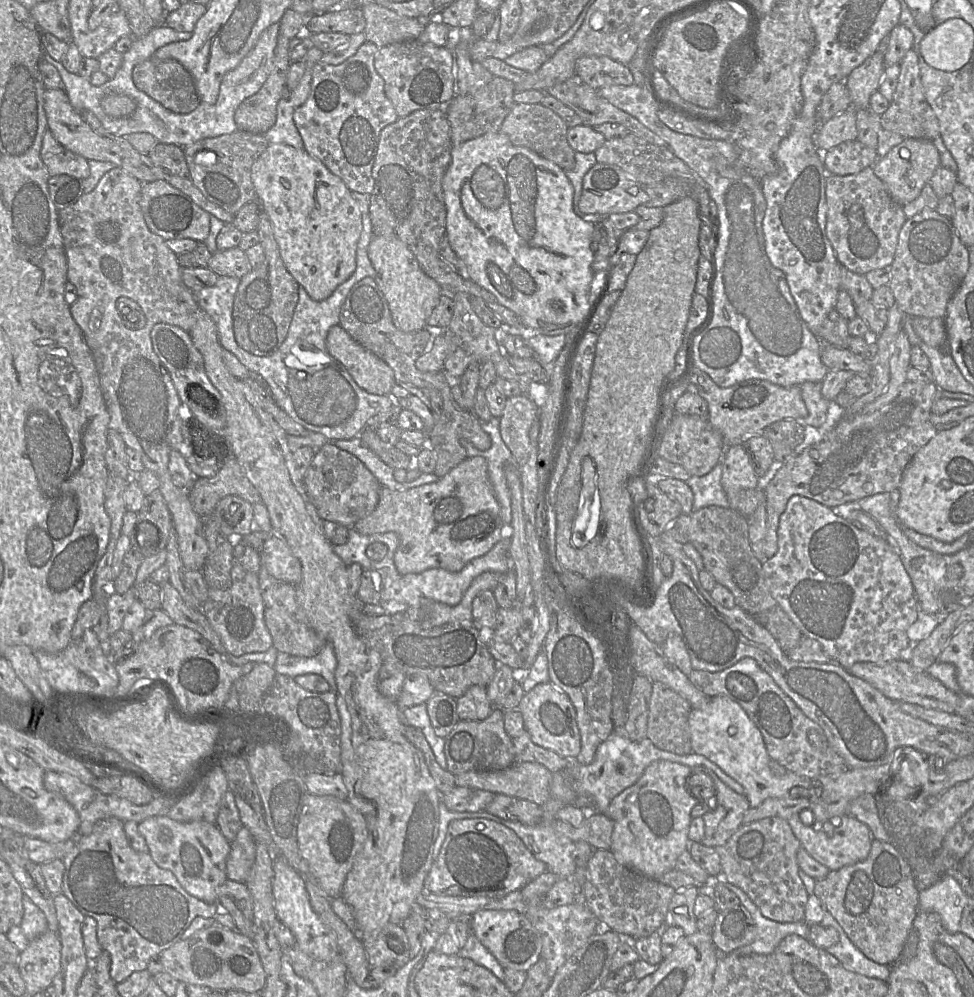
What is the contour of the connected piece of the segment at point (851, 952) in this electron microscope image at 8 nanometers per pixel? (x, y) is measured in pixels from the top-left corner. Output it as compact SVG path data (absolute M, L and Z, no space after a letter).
M829 912L825 913L820 924L837 930L839 942L826 951L836 957L845 969L869 978L888 981L891 966L881 965L867 958L852 943L843 928Z

